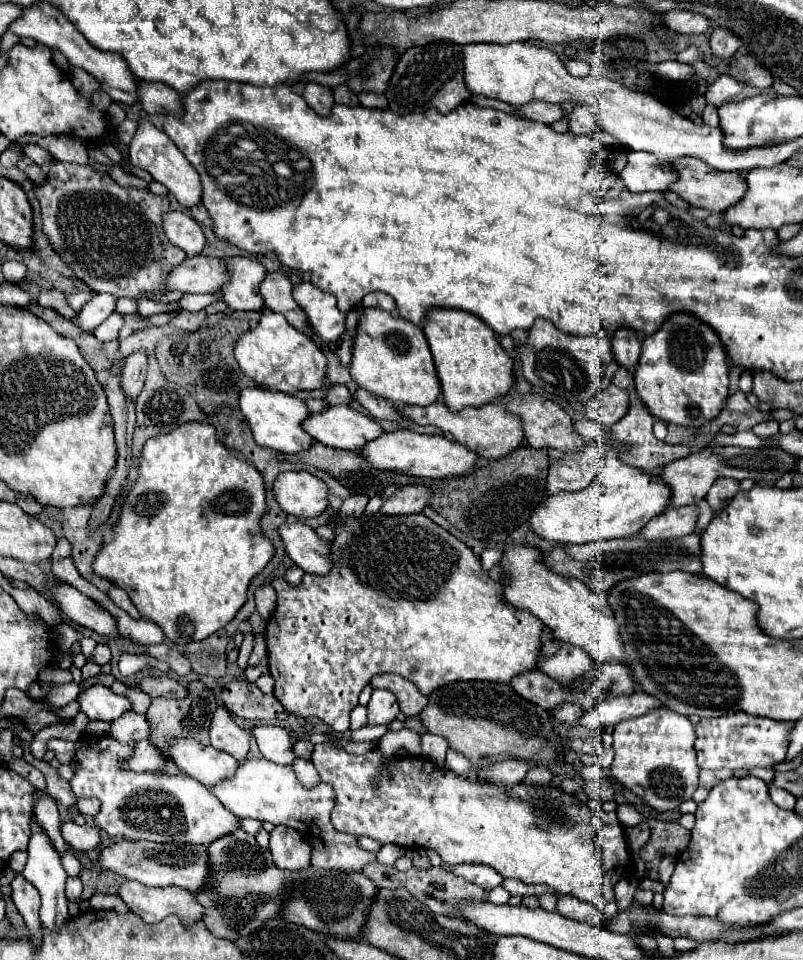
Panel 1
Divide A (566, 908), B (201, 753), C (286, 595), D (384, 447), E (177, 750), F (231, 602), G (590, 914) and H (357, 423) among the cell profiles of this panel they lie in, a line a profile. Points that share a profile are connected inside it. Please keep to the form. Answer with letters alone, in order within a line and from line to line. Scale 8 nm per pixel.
A G
B E
C
D
F
H

